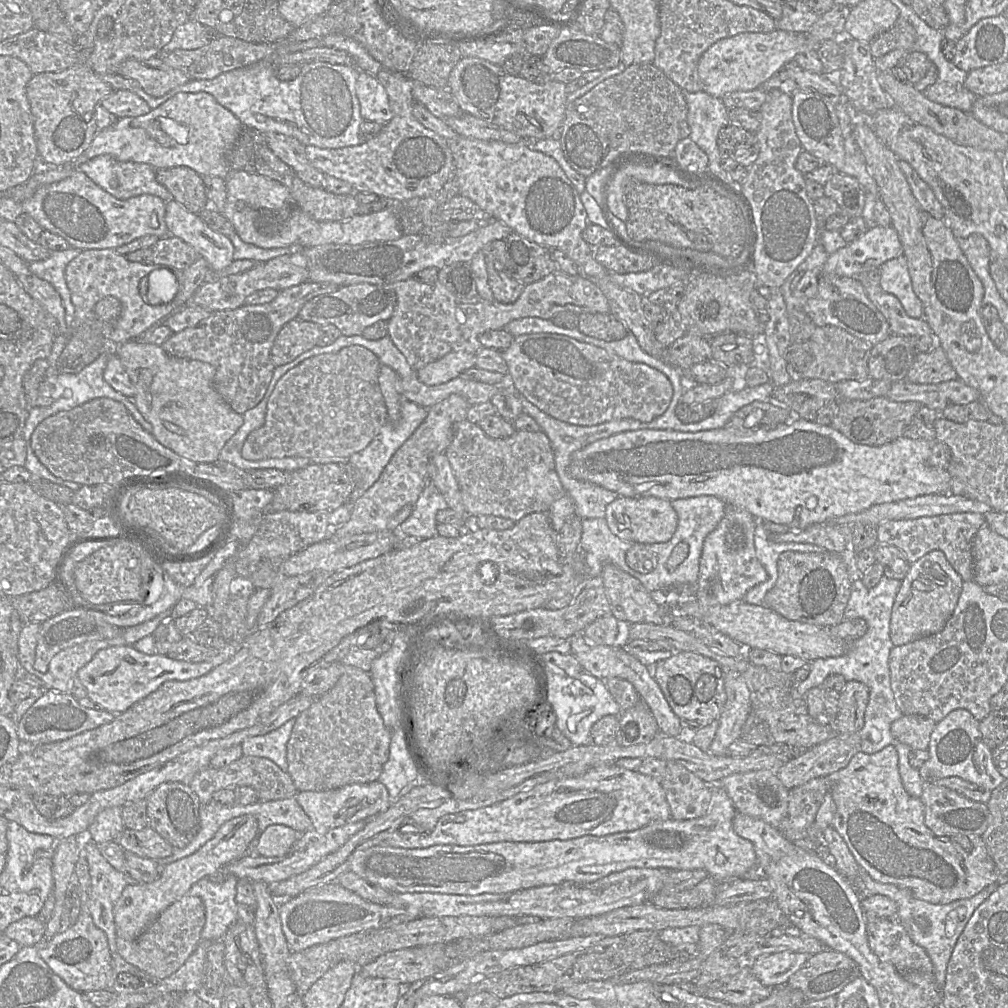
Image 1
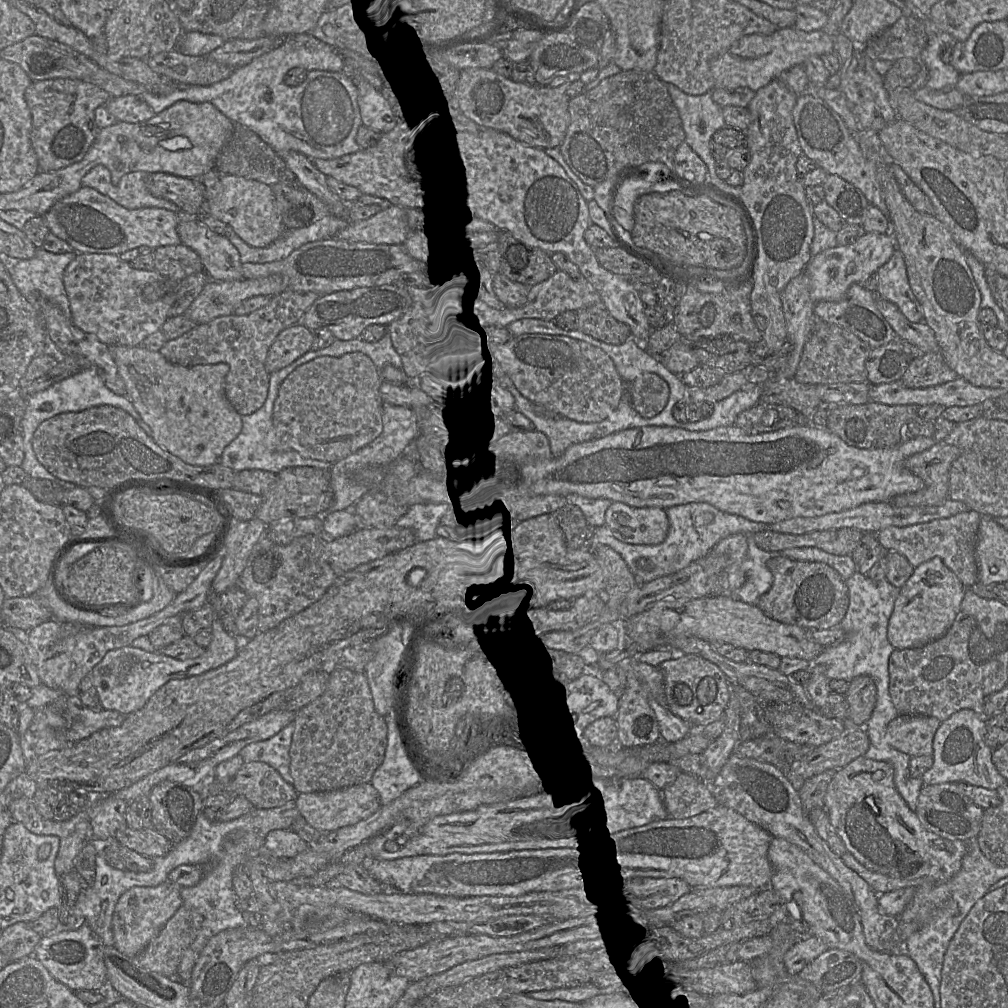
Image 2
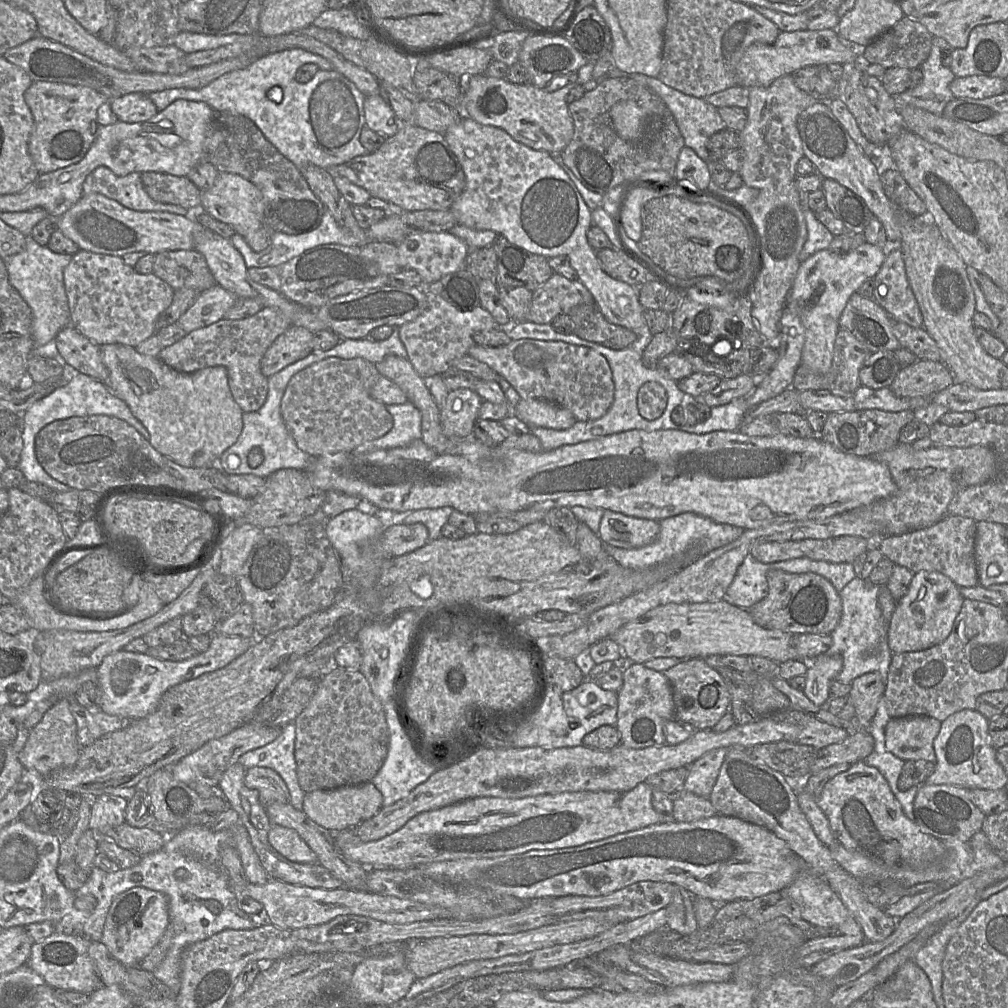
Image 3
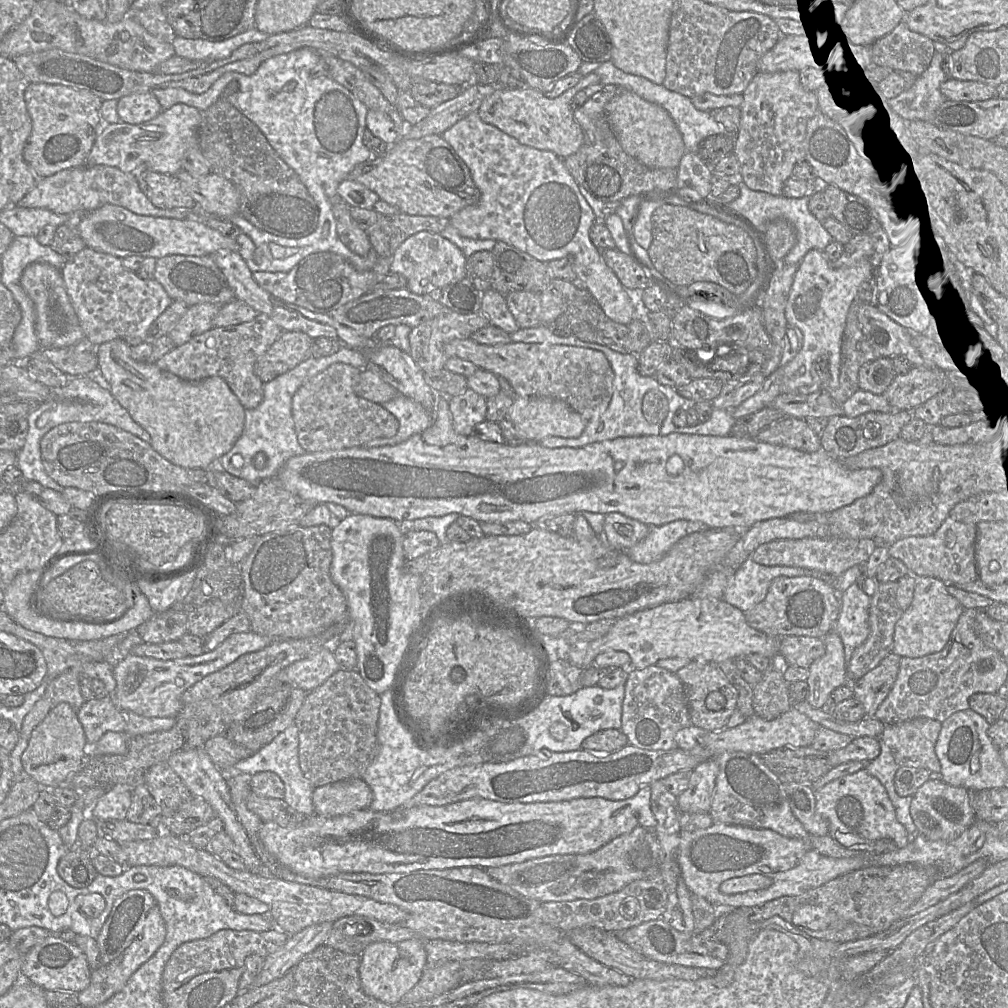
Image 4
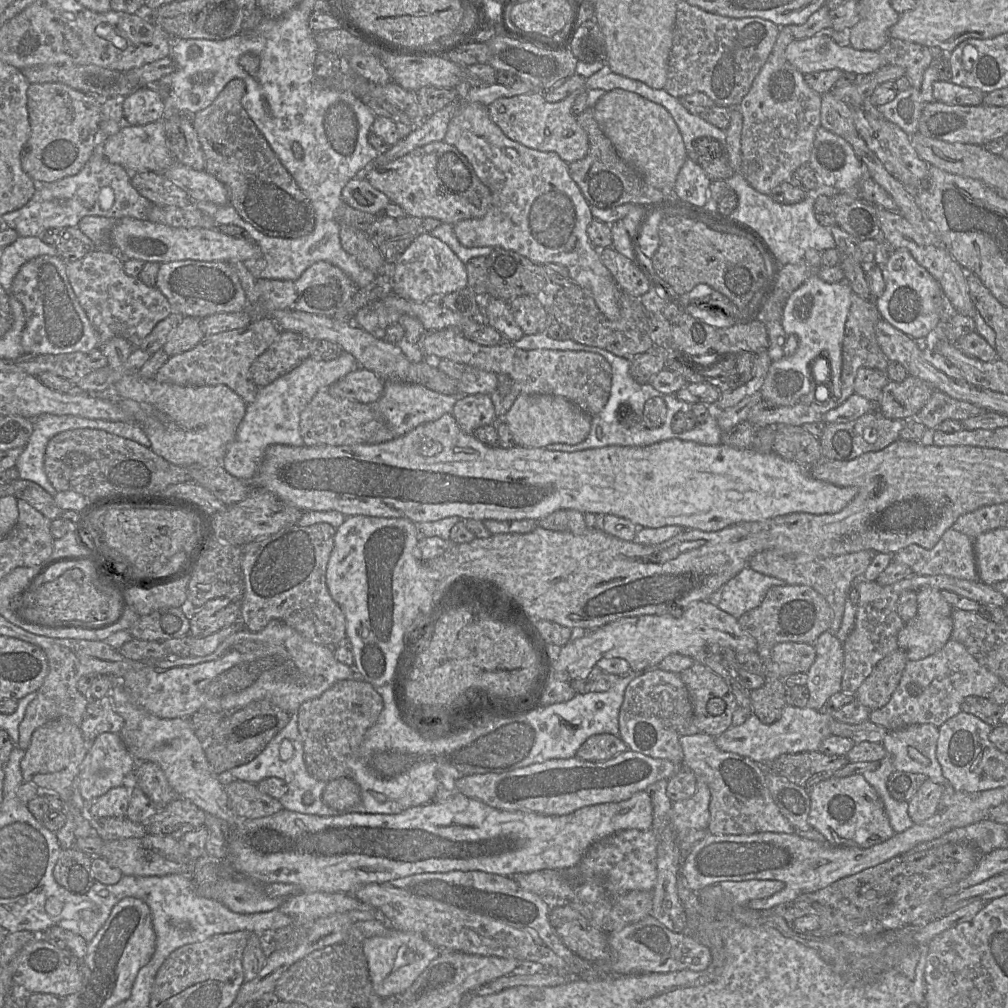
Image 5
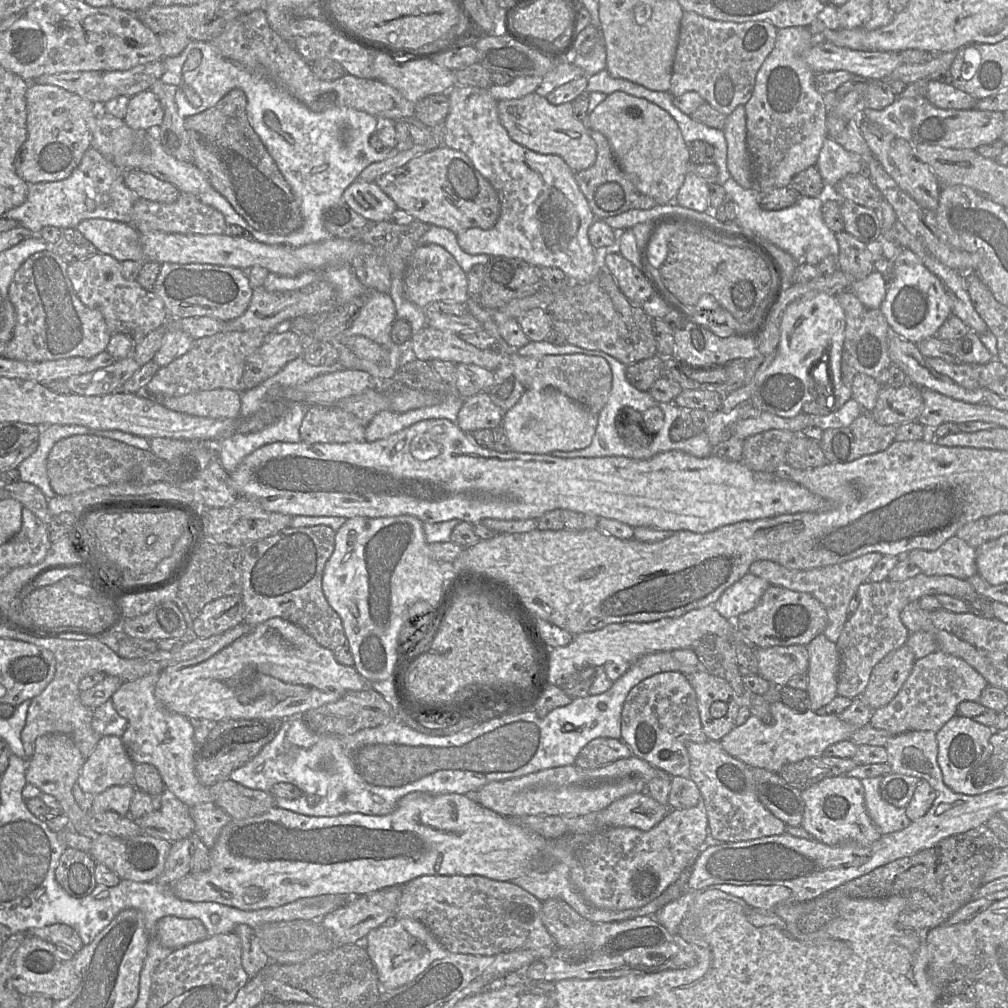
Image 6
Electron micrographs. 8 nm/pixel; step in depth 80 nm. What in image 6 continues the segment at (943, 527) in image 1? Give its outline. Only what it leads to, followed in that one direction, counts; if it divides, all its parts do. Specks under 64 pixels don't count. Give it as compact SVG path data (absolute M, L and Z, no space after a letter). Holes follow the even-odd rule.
M954 535L936 551L914 549L905 556L927 576L949 575L967 580L977 573L975 553L975 548Z

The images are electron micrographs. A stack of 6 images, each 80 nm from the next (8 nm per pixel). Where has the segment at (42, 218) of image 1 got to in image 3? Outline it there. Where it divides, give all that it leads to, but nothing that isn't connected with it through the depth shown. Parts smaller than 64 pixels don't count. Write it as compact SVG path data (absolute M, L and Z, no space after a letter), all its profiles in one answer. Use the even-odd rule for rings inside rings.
M97 193L84 195L68 211L54 219L56 229L60 230L67 238L75 242L80 250L118 257L123 257L133 252L144 252L155 255L163 251L192 250L194 247L195 233L200 228L203 228L193 217L185 217L162 211L135 211Z

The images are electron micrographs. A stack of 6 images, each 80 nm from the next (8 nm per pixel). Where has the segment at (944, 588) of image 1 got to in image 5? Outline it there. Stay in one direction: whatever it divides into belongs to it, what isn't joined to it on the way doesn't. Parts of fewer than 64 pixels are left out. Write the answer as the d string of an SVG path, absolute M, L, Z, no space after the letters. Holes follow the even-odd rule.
M926 587L917 593L918 611L914 618L905 623L898 634L898 650L902 650L907 659L918 661L943 649L951 638L953 630L953 607L936 588Z

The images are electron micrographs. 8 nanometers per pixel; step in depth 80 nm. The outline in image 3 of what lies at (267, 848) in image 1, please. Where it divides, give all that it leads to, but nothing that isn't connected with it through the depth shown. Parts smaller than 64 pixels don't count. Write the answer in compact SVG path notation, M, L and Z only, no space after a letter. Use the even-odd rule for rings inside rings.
M272 825L268 832L270 845L288 860L302 864L315 864L318 859L314 851L291 828Z

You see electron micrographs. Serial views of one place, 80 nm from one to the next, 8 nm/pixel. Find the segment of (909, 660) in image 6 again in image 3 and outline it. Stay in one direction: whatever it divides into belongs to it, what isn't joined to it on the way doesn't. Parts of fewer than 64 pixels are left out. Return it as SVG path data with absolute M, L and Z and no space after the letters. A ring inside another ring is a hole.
M869 672L851 684L849 697L856 711L856 722L865 728L876 714L879 700L884 696L886 682L880 673Z

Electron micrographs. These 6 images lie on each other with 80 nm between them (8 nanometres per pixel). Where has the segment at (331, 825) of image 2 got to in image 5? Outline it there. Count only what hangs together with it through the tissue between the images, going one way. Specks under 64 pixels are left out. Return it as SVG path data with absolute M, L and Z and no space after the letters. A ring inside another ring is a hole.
M341 777L328 782L322 793L323 802L339 813L348 813L360 799L360 787L351 777Z

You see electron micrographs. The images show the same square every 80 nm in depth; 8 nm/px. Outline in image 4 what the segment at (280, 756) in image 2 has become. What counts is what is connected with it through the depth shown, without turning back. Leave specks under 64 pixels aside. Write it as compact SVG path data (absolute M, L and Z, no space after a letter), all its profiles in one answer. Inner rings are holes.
M295 722L280 732L269 744L262 747L252 755L240 760L234 768L234 772L242 772L251 776L258 772L274 772L285 785L284 800L290 807L305 816L315 814L312 795L315 787L304 776L299 764L299 733Z

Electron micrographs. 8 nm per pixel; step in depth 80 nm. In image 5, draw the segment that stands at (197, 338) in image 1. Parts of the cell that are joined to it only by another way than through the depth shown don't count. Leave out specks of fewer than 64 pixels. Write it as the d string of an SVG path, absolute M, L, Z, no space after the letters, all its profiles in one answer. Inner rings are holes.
M268 316L253 319L248 325L212 335L205 335L191 350L170 356L158 370L155 379L181 386L223 384L237 393L246 404L252 403L259 387L250 375L250 367L279 336L281 330Z

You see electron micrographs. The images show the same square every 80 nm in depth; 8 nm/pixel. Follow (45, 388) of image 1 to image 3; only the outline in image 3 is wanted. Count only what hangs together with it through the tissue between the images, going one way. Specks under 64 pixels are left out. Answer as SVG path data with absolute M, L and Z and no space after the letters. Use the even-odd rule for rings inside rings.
M70 372L70 380L66 385L56 388L46 397L36 401L21 415L23 449L18 469L30 481L44 484L55 491L69 492L72 489L70 486L52 478L38 462L35 454L35 438L43 427L53 421L91 415L107 415L122 419L133 426L147 441L150 439L149 432L133 415L128 405L117 397L105 383L80 372Z

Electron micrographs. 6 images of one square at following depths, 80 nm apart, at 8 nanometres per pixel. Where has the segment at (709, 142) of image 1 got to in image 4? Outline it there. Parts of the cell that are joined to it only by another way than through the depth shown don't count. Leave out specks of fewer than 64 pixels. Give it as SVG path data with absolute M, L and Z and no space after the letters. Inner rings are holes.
M612 60L600 63L600 66L594 71L603 85L614 84L636 93L641 98L663 107L675 122L679 132L682 135L683 143L688 152L697 153L699 144L705 138L726 133L725 127L718 123L709 111L701 111L694 107L691 98L667 89L663 84L656 84L647 78L626 73L617 68Z

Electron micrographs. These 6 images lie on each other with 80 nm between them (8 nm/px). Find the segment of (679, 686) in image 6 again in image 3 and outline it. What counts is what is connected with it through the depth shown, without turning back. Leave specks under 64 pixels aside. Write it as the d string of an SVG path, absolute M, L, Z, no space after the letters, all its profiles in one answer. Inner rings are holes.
M632 663L624 668L623 685L618 694L618 712L616 728L619 731L620 744L643 749L666 744L664 725L674 718L675 705L671 684L663 672Z

